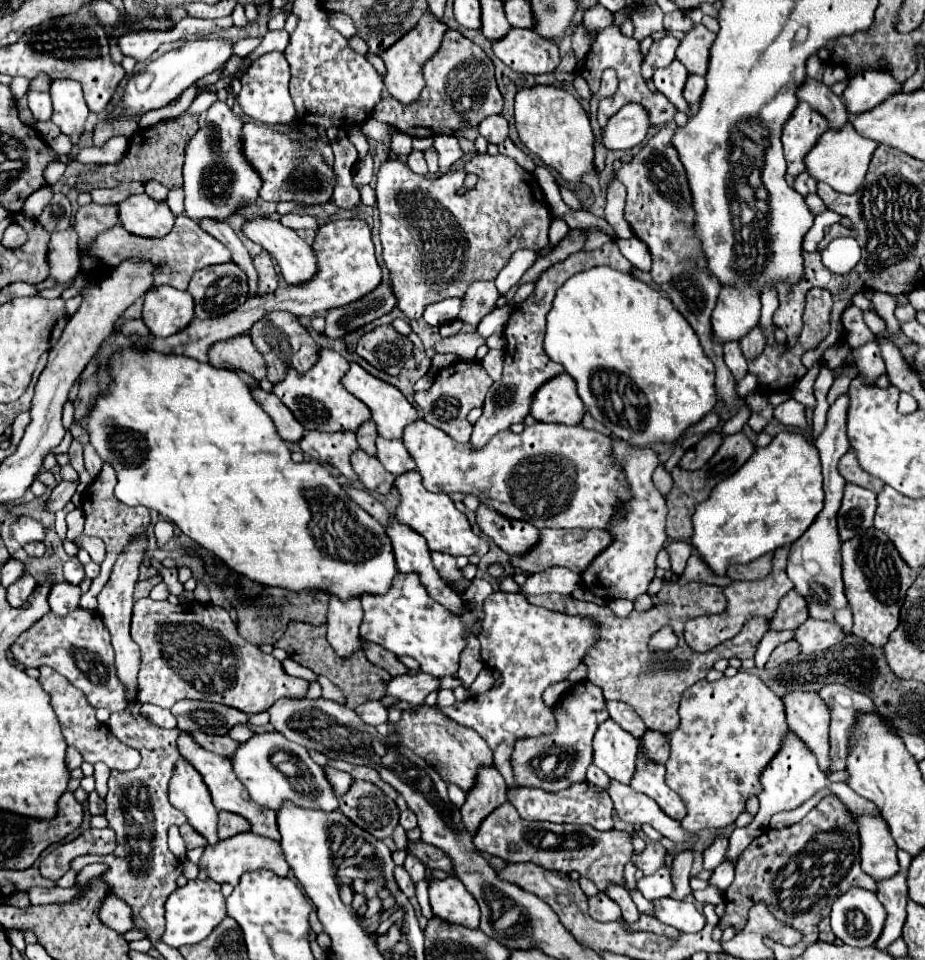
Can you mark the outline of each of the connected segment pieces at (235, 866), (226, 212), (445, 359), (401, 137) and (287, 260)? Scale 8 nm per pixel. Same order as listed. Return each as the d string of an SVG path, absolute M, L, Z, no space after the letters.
M252 831L238 833L230 839L218 841L216 845L206 845L204 855L200 859L200 865L206 869L210 879L214 879L218 883L230 883L234 887L238 885L242 873L248 873L254 869L268 869L268 871L274 871L278 877L286 877L290 871L290 867L284 859L284 853L280 849L280 843L266 839L266 837L258 837Z
M216 101L208 109L206 127L198 129L186 143L184 215L194 219L194 223L200 223L202 219L228 221L228 217L258 199L262 179L242 153L242 125L244 121L234 115L226 103Z
M437 354L431 359L431 366L441 370L443 368L449 367L456 361L457 356L454 354Z
M396 130L391 139L391 154L396 156L408 155L412 148L412 137Z
M258 217L258 219L246 221L244 233L248 239L262 245L276 259L276 263L280 265L282 277L286 279L288 285L302 285L302 281L310 281L310 277L318 273L318 261L314 259L314 249L310 249L310 245L304 239L300 239L296 231L284 227L282 223L266 217Z

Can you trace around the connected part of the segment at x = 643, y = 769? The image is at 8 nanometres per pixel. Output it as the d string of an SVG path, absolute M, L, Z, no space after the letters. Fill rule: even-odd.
M642 751L638 753L638 761L636 761L636 773L634 779L630 783L630 787L634 791L640 791L644 795L648 795L650 799L654 799L660 809L664 813L668 813L672 819L684 819L686 817L686 805L682 803L682 799L678 797L678 793L674 793L668 785L666 785L666 767L646 761L642 757Z

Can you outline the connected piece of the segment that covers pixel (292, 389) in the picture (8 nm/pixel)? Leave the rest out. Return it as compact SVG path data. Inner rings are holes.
M322 349L318 363L302 377L298 377L294 369L288 369L286 379L274 385L274 395L294 413L294 417L308 431L358 431L358 425L370 419L370 409L360 399L350 395L340 383L346 375L346 369L348 361L340 353Z

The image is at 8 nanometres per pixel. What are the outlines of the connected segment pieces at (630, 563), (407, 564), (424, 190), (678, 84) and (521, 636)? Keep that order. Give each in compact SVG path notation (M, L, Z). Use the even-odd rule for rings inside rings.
M614 439L612 447L614 447L616 459L624 465L624 473L626 473L626 479L628 479L630 491L632 491L632 501L628 501L628 505L626 505L626 511L628 511L626 515L616 515L614 517L612 529L608 529L614 535L614 541L588 567L586 583L592 589L592 593L598 595L598 597L634 601L636 597L646 593L646 589L648 589L648 585L650 585L650 581L654 579L654 573L656 573L656 555L664 547L664 541L666 541L666 531L664 531L664 525L666 525L666 499L658 493L658 489L654 487L654 483L650 479L652 471L658 467L658 455L654 451L650 451L650 449L636 449L630 443L620 441L620 439Z
M392 519L386 533L394 547L398 571L400 573L418 573L422 585L426 587L426 591L430 593L430 597L434 601L448 607L450 611L460 611L462 609L460 595L454 593L448 587L448 583L442 581L442 577L438 577L438 571L434 569L426 539L422 535L418 535L416 531L412 531L410 527L400 525L396 519Z
M476 155L470 159L470 163L460 169L460 171L452 171L444 177L422 177L422 175L416 175L410 171L410 167L398 159L388 159L380 165L380 173L378 173L378 185L376 185L376 199L378 199L378 209L380 209L380 239L382 239L382 247L384 247L384 263L390 271L390 281L392 281L392 289L398 297L398 309L404 313L406 319L420 319L424 309L432 303L438 303L438 301L444 301L448 297L462 297L466 293L466 289L474 283L474 281L494 281L498 277L498 273L506 267L510 255L518 249L544 249L548 245L548 229L550 229L550 213L548 213L548 203L546 203L546 197L536 181L536 177L528 171L524 171L514 159L510 157L504 157L504 155ZM470 169L478 169L478 183L474 189L466 191L466 193L460 193L462 189L462 183L464 183L464 177L468 175Z
M674 61L670 67L654 71L654 79L652 79L656 89L660 93L664 93L676 105L678 111L684 111L684 113L690 111L690 107L688 107L688 103L686 103L686 99L682 95L686 77L688 77L686 67L680 61Z
M492 593L484 603L484 627L478 635L482 645L484 665L498 669L502 685L488 693L456 701L452 707L442 709L458 725L474 729L494 751L494 763L504 775L510 789L518 789L510 773L510 755L514 743L524 737L538 737L556 729L552 707L544 705L542 691L558 681L582 663L584 653L594 645L598 625L584 617L570 617L542 607L530 605L520 593Z

